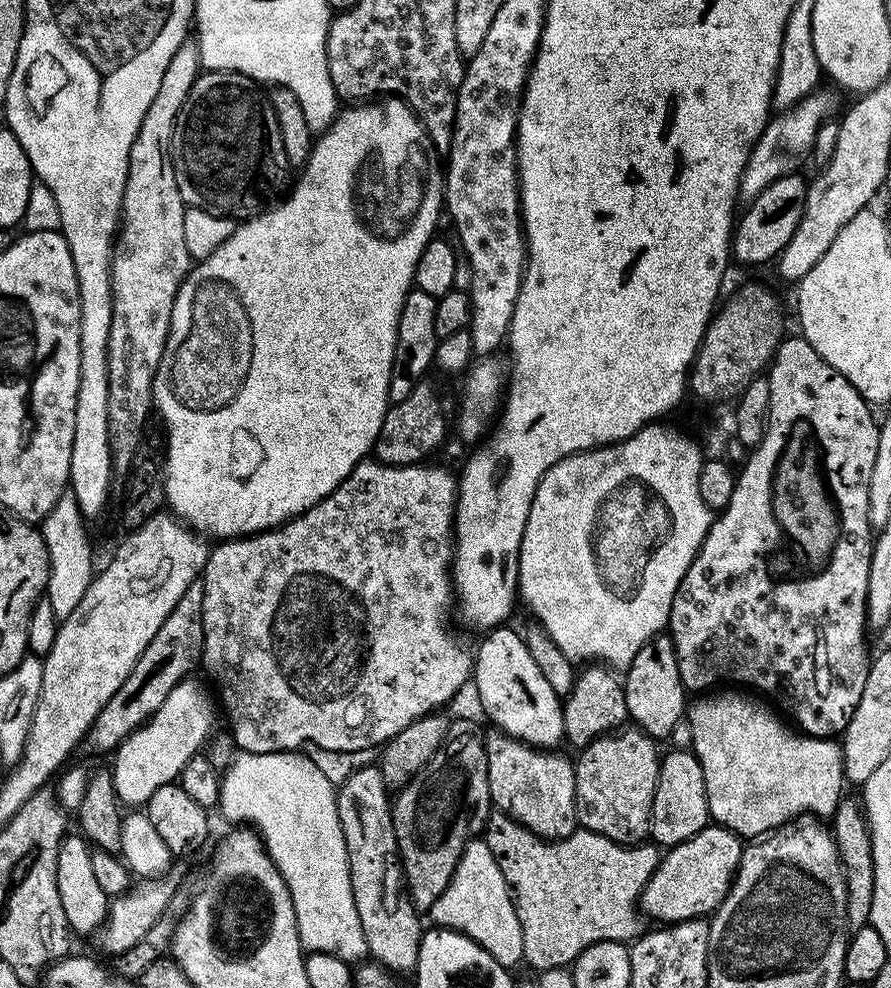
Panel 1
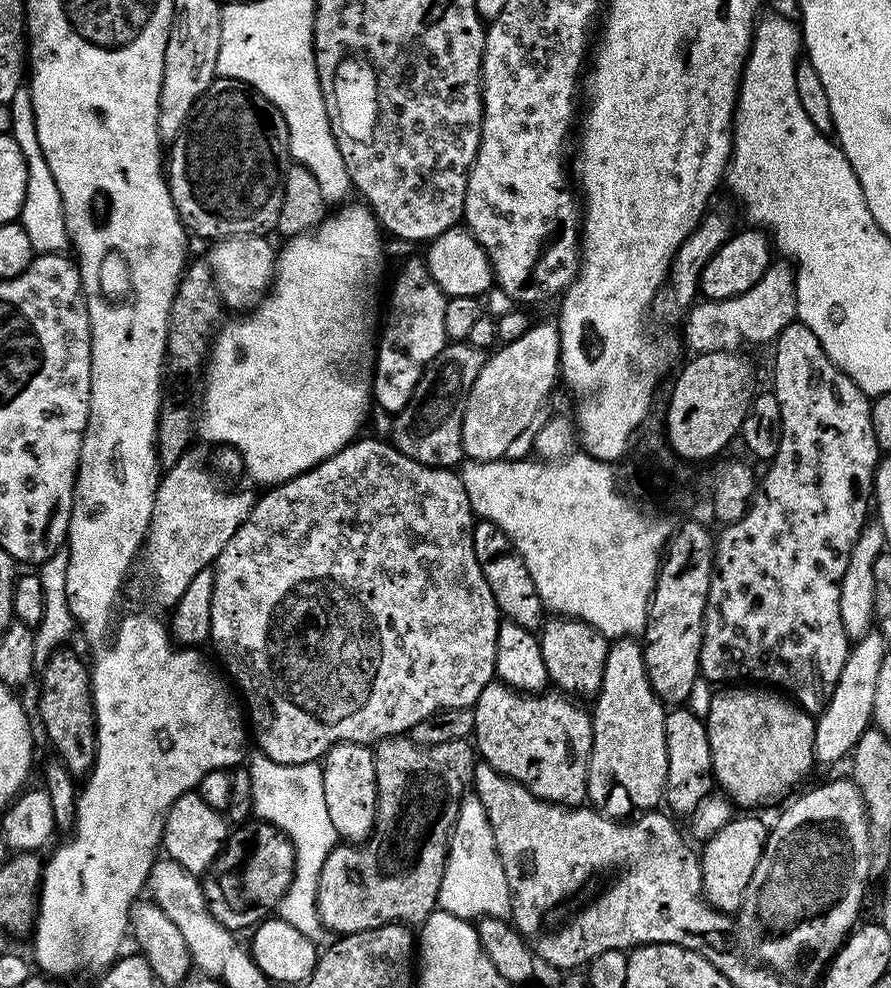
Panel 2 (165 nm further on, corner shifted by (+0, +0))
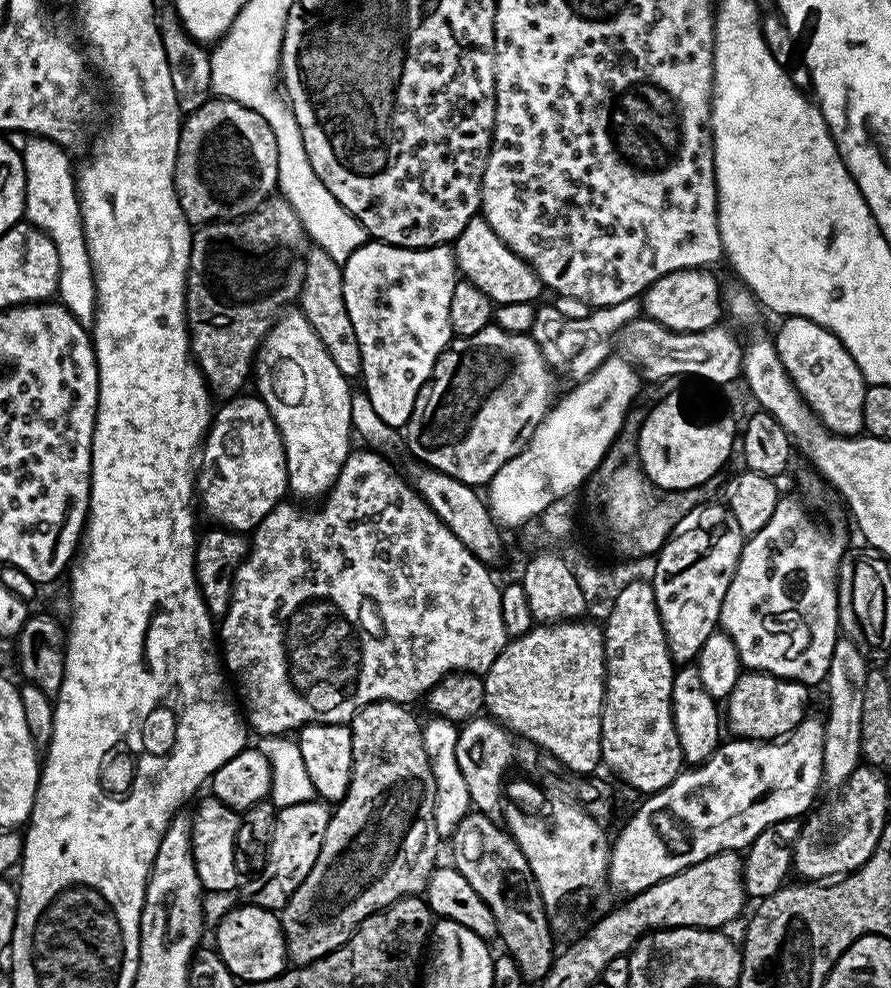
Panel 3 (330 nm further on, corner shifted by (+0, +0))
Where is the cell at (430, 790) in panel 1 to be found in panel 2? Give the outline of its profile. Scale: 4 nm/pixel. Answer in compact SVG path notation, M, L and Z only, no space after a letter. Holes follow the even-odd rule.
M407 735L387 736L384 740L377 740L372 748L374 754L374 774L378 786L378 806L376 807L376 821L372 827L372 833L368 835L363 844L337 843L332 853L326 858L326 866L322 868L322 874L318 884L318 910L320 921L325 929L332 934L347 934L349 932L361 932L367 928L377 928L383 924L395 924L397 922L409 926L419 926L431 912L438 908L438 890L442 886L442 874L448 861L448 841L452 839L452 827L456 821L456 815L460 809L460 802L464 799L472 783L472 770L478 763L477 753L468 740L455 740L454 742L442 742L442 746L424 748L410 739Z

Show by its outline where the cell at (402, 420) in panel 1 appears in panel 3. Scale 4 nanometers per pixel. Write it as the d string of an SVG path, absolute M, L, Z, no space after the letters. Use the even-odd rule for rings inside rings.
M489 326L473 336L453 339L438 358L431 380L414 402L414 414L410 414L406 425L408 448L421 465L435 472L458 478L458 482L487 486L506 462L527 447L537 426L546 418L554 404L552 378L554 372L531 335L510 334Z

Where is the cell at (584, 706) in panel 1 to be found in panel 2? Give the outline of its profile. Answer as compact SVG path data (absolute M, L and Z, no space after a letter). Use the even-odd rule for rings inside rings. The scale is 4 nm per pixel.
M556 614L545 619L539 629L538 639L542 650L542 662L546 662L549 681L561 693L571 694L576 698L595 697L602 686L604 663L610 647L609 637L603 636L599 630L586 622Z

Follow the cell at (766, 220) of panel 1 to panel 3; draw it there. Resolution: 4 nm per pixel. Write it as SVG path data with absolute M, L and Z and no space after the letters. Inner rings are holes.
M683 268L658 278L642 293L643 315L671 332L701 332L717 327L726 309L722 303L722 288L716 285L712 274L703 268Z

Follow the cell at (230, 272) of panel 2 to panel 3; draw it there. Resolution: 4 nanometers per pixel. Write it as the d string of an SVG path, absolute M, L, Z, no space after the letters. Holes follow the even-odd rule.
M292 308L285 311L279 321L264 335L264 341L254 357L254 384L264 405L270 410L284 443L284 457L288 471L288 491L297 501L316 500L328 495L334 486L342 466L353 447L354 429L352 426L352 394L349 377L346 377L334 366L334 360L322 346L322 338L314 333L309 320L303 312Z

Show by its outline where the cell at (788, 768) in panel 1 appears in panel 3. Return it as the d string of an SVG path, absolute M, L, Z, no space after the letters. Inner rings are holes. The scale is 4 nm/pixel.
M745 671L738 678L738 682L734 682L734 690L730 690L726 701L726 707L728 707L728 712L726 708L726 728L728 728L733 737L743 738L746 740L756 740L756 741L775 741L777 738L784 738L789 732L792 732L806 717L806 713L809 711L808 708L808 692L810 692L809 685L799 684L796 680L779 680L776 676L768 676L765 672L749 672Z

